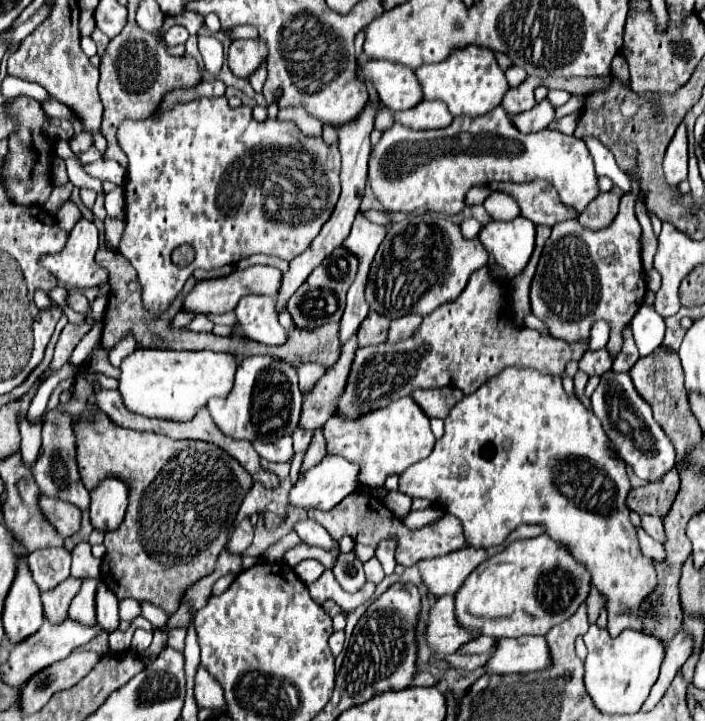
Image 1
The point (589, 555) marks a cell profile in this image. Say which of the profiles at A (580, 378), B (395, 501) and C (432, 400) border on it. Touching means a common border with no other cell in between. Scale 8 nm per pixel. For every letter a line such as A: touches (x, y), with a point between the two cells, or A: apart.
A: touches (582, 403)
B: touches (405, 493)
C: touches (453, 405)

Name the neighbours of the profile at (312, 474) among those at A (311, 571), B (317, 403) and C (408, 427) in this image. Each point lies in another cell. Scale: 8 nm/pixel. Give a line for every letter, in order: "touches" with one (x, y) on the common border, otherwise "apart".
A: apart
B: apart
C: touches (349, 462)

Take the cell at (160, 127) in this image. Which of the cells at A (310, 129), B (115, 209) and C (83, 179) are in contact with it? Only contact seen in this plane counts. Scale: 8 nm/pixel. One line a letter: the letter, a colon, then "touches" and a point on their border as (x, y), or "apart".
A: touches (299, 129)
B: touches (124, 202)
C: apart

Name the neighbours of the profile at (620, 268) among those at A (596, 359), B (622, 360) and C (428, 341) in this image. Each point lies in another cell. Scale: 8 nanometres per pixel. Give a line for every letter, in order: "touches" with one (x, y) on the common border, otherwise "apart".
A: touches (609, 353)
B: touches (622, 339)
C: touches (566, 341)

